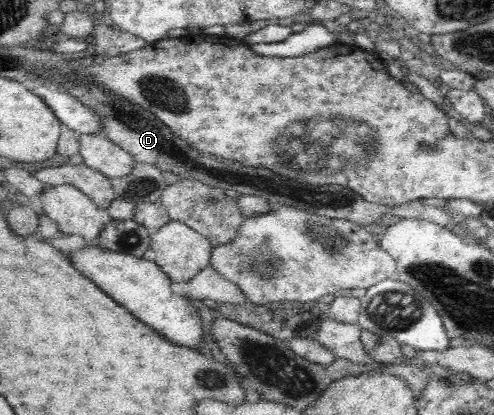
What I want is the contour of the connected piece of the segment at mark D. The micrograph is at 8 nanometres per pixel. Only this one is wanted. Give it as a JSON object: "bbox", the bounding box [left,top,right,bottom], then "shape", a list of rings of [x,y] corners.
{"bbox":[58,84,455,225],"shape":[[[74,84],[68,90],[58,88],[79,98],[86,106],[93,108],[103,120],[105,128],[104,136],[108,137],[114,144],[128,151],[138,163],[150,163],[161,171],[173,172],[180,178],[195,178],[212,186],[236,190],[240,195],[254,195],[265,198],[274,205],[294,206],[300,210],[317,214],[329,219],[351,220],[361,225],[380,223],[384,214],[397,216],[398,219],[412,219],[419,221],[435,222],[439,225],[447,225],[453,221],[455,215],[445,207],[431,206],[424,204],[422,199],[413,200],[396,206],[387,204],[376,204],[368,202],[354,192],[351,188],[340,184],[304,184],[296,180],[288,180],[272,170],[258,166],[248,166],[232,159],[222,159],[216,155],[200,152],[187,142],[181,142],[179,138],[156,116],[142,107],[128,103],[126,99],[110,93],[102,93],[96,86],[85,86],[85,84]]]}

